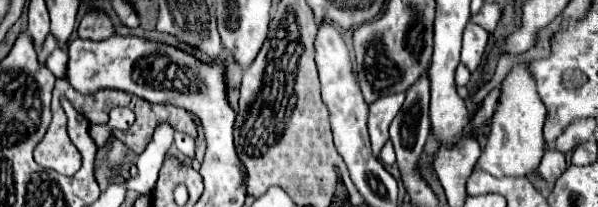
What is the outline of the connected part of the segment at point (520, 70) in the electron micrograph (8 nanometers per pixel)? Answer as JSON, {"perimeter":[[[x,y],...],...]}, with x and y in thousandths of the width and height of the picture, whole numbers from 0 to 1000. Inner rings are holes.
{"perimeter":[[[868,304],[838,411],[841,469],[834,469],[834,517],[821,575],[821,643],[798,807],[811,816],[824,855],[881,855],[898,826],[908,739],[908,575],[911,517],[895,440],[895,391],[881,362],[878,304]]]}

